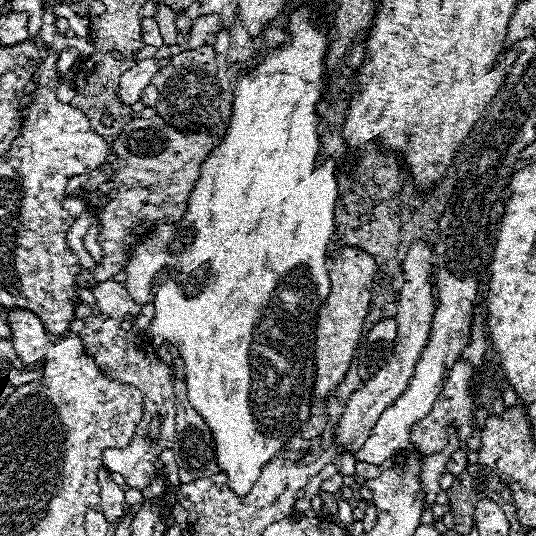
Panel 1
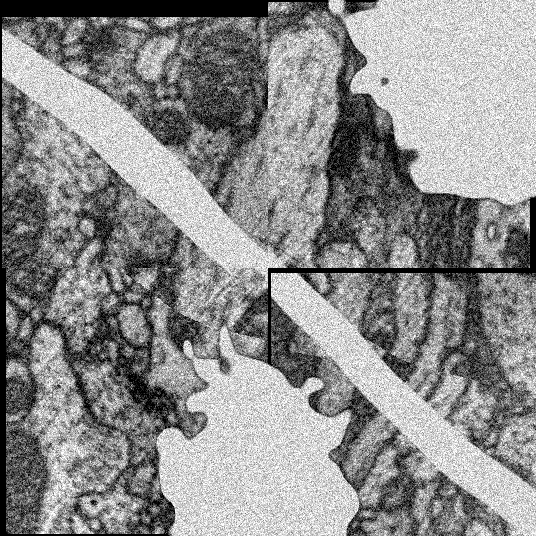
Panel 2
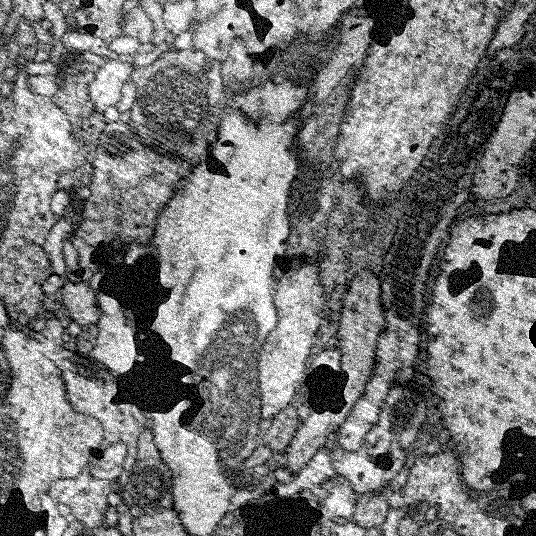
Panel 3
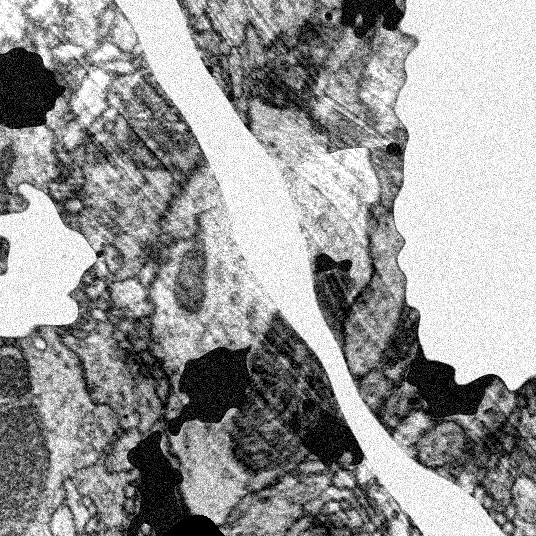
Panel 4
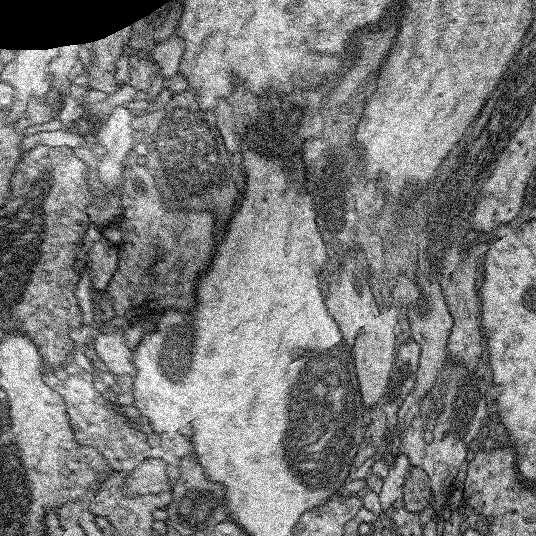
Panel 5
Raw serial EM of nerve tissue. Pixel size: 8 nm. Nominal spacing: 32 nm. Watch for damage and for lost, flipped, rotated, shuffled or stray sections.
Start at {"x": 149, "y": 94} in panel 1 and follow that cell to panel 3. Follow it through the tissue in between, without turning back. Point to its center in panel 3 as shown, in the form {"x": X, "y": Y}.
{"x": 128, "y": 98}

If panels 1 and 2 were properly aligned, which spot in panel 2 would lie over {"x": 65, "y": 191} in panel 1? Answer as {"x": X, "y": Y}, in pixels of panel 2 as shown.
{"x": 81, "y": 212}

